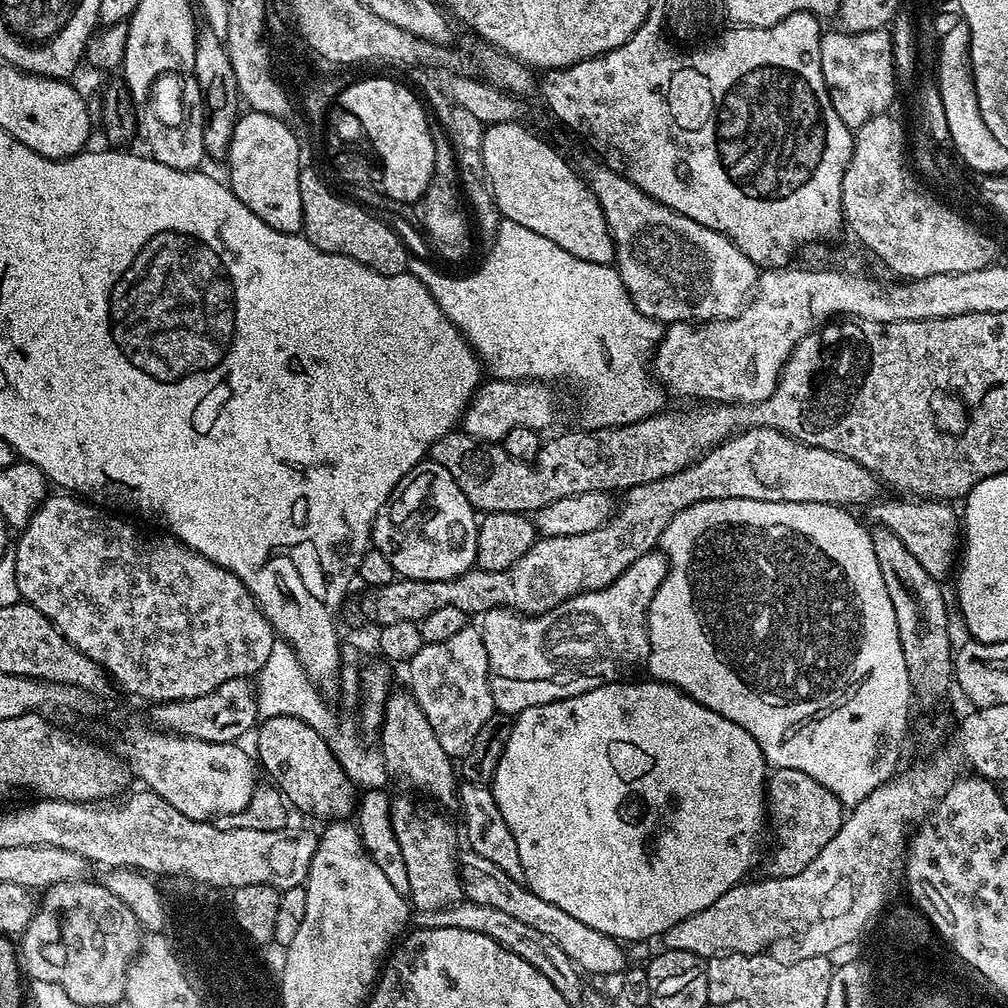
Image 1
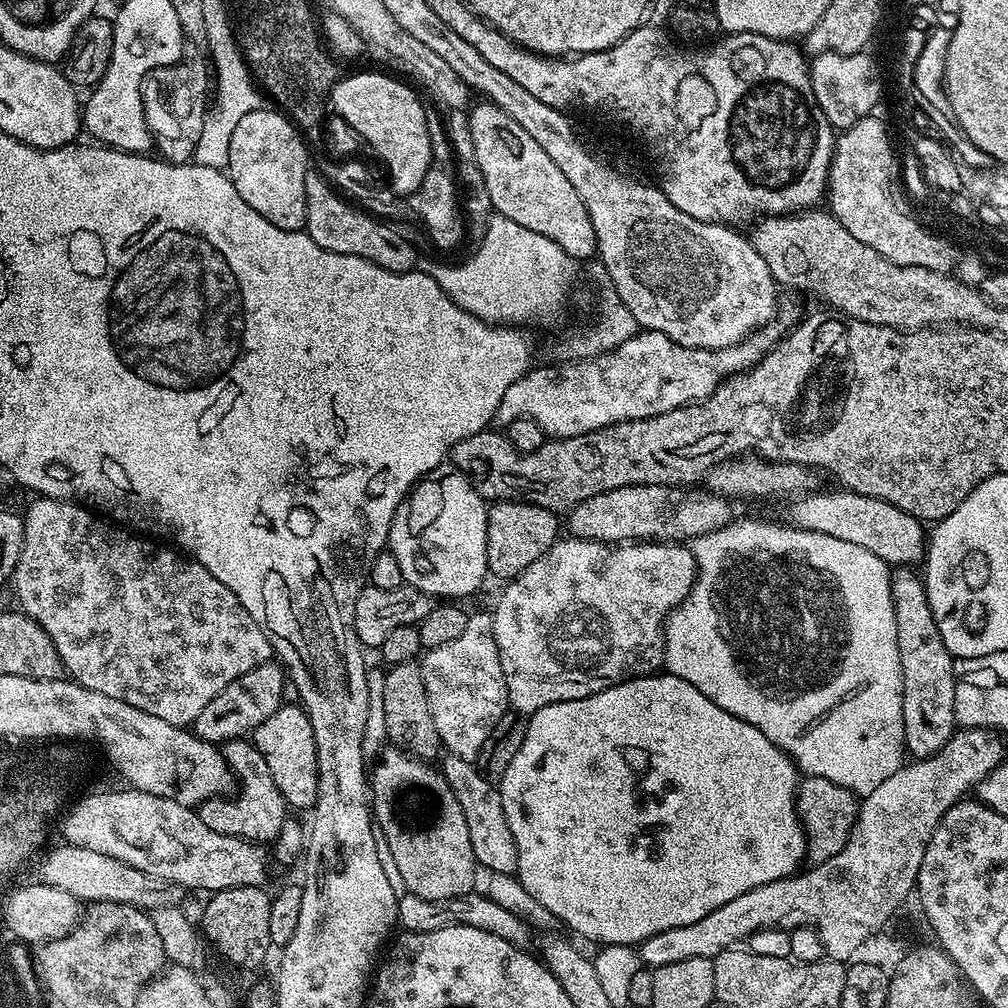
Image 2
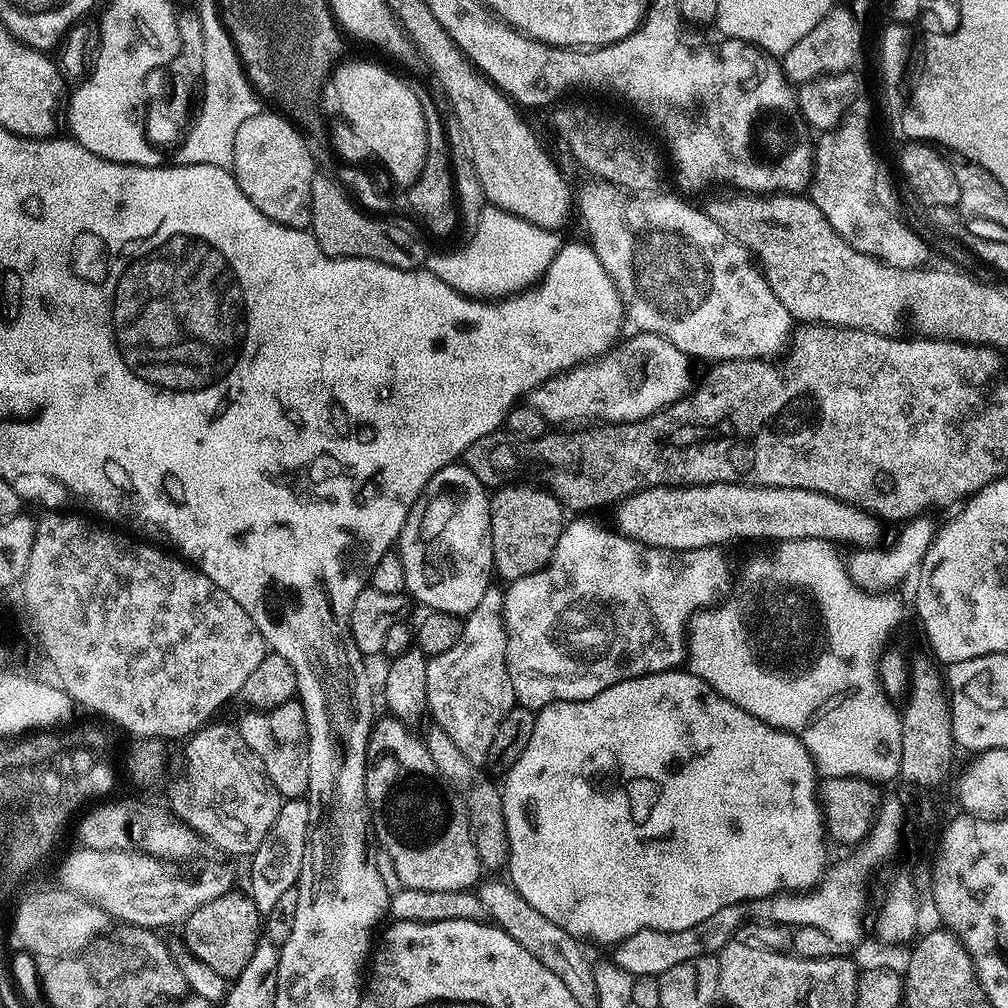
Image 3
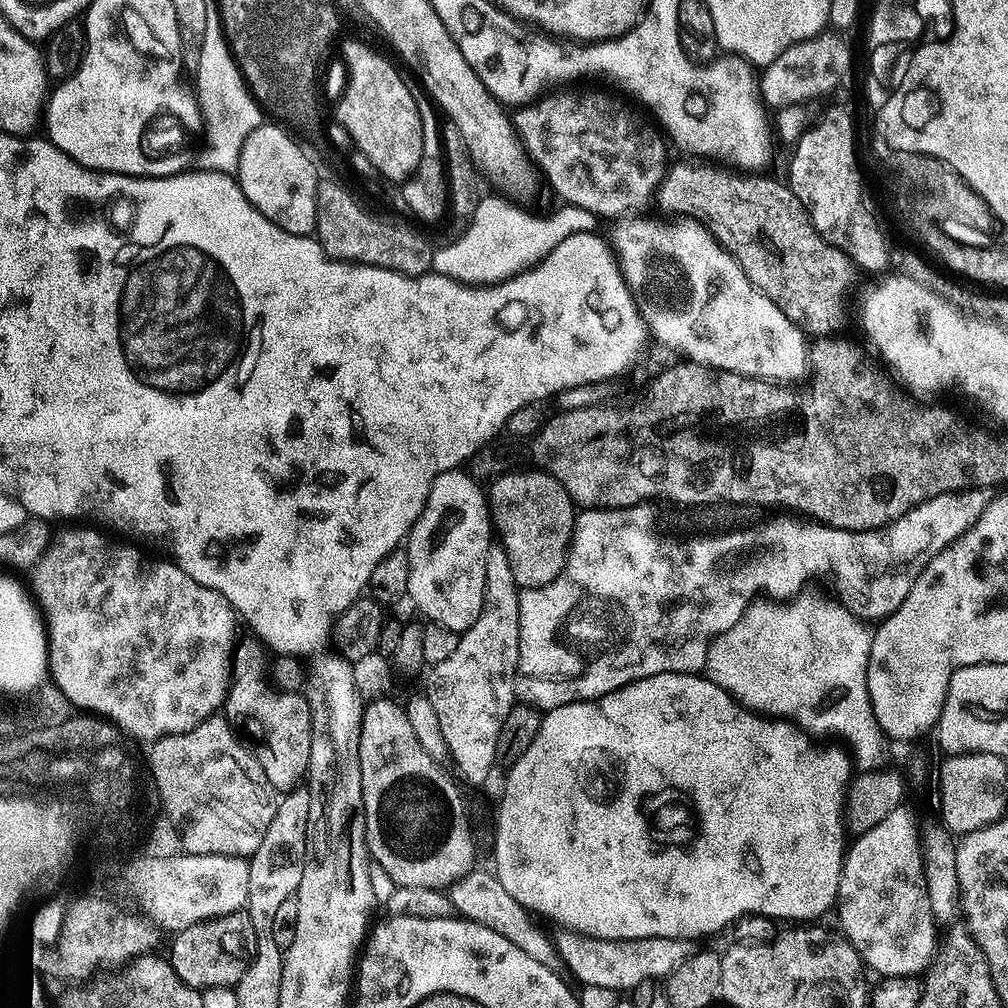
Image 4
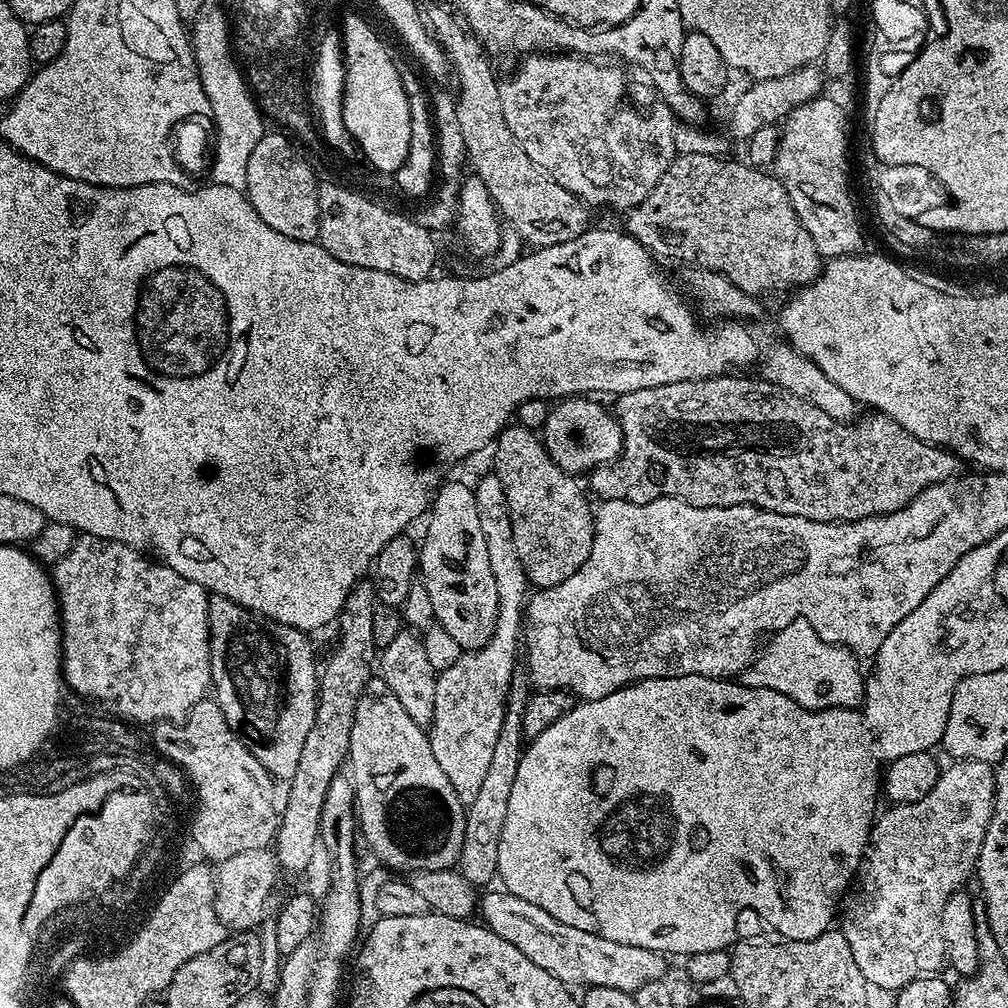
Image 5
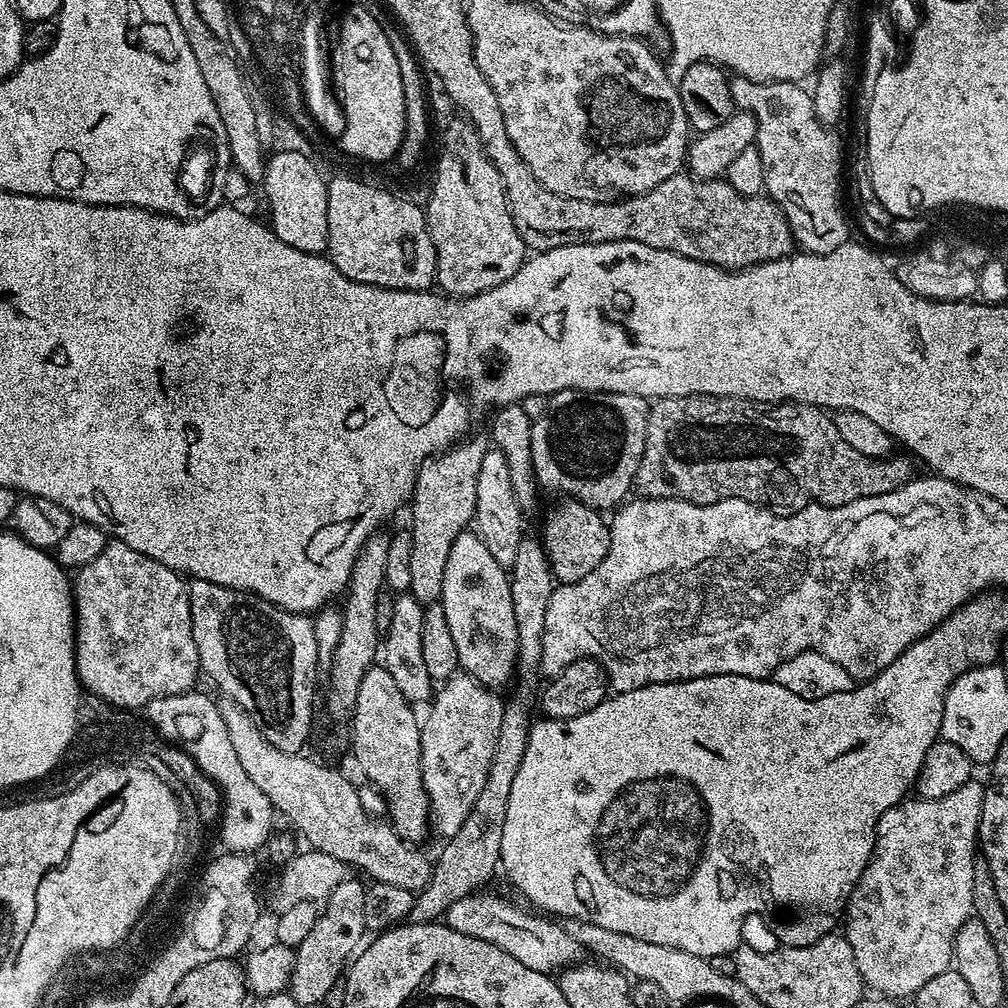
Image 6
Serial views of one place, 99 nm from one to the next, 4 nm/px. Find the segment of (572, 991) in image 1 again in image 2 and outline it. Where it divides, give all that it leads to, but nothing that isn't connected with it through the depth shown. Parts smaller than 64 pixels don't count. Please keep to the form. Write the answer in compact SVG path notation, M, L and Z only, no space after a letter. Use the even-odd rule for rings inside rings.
M470 890L466 895L458 895L448 899L423 899L421 896L412 893L403 893L397 899L397 923L405 931L429 932L430 930L444 929L446 925L473 926L478 930L485 930L502 938L516 947L527 947L530 940L529 925L505 910L497 903L491 902L488 898L478 895L476 891Z

